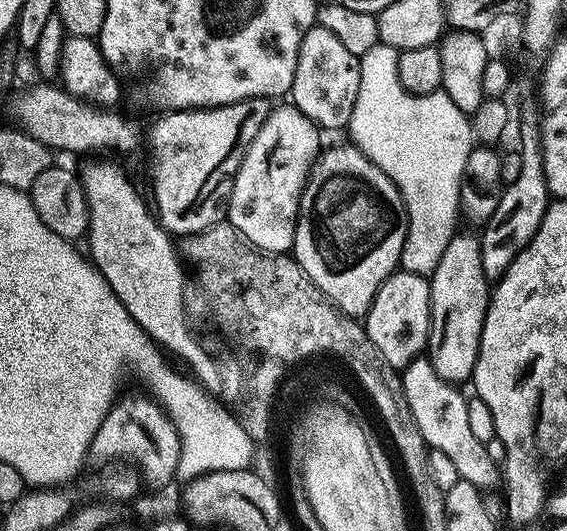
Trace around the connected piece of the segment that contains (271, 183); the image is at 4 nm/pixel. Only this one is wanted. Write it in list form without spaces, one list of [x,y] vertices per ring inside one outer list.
[[[281,103],[278,107],[270,108],[269,117],[263,123],[263,127],[259,127],[259,131],[255,135],[255,139],[250,143],[249,149],[245,152],[243,163],[239,167],[239,171],[234,174],[234,191],[232,192],[232,218],[231,222],[234,223],[236,229],[241,232],[242,237],[249,242],[252,248],[266,253],[266,254],[288,254],[293,248],[293,236],[297,230],[297,213],[301,210],[301,196],[305,190],[305,182],[309,180],[310,172],[322,152],[323,144],[321,145],[322,130],[311,119],[307,119],[307,115],[303,115],[291,103]]]

